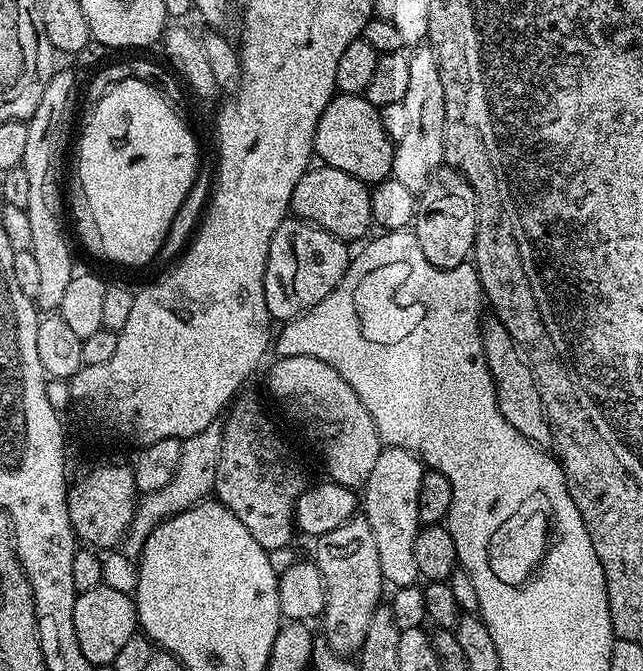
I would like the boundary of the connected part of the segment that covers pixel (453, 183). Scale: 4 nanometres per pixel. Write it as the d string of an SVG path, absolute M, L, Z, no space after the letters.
M441 166L432 173L428 185L418 196L414 231L426 262L439 268L457 268L473 255L476 247L476 195L470 182L451 166Z

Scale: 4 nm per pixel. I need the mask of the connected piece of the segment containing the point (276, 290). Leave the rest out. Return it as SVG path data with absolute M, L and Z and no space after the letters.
M286 218L270 238L270 254L266 258L264 293L266 310L273 321L287 322L309 312L326 294L342 282L350 259L349 245L316 224L299 218Z

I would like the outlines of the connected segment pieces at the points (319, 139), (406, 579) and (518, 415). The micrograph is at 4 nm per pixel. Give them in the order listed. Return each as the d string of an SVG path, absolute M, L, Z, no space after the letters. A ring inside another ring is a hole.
M337 94L322 112L316 127L315 155L320 156L329 168L346 170L364 184L375 186L392 176L392 163L396 150L394 142L382 126L380 110L375 108L363 94L346 96Z
M384 446L378 454L378 462L374 462L374 471L362 489L362 516L370 522L370 530L374 530L385 583L394 588L416 584L420 578L414 541L422 527L418 514L418 494L422 491L425 471L426 465L416 453L405 448Z
M499 318L485 319L480 329L480 340L484 343L484 357L496 387L498 410L518 434L537 446L548 446L553 443L552 427L548 425L548 415L544 413L544 403L540 397L540 387L532 373L532 367L517 348L514 338L506 330Z

